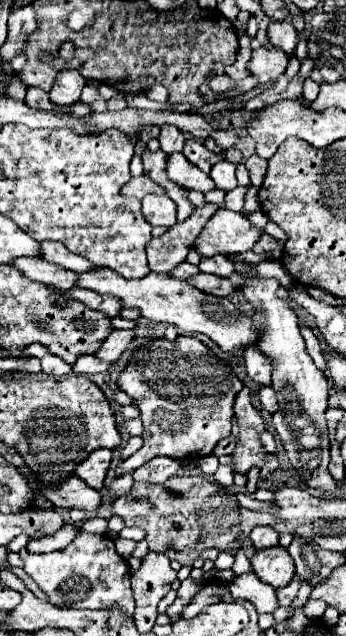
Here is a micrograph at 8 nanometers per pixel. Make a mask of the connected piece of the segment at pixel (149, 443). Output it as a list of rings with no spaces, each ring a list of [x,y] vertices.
[[[179,337],[175,341],[155,339],[145,347],[141,347],[139,351],[135,351],[131,363],[119,377],[119,389],[135,399],[135,405],[141,411],[141,419],[145,427],[143,447],[137,453],[133,453],[129,459],[121,461],[121,465],[117,467],[117,475],[123,475],[159,455],[165,455],[177,461],[207,457],[223,437],[231,435],[233,403],[237,393],[243,389],[243,383],[237,379],[233,369],[225,361],[217,359],[199,339]]]

